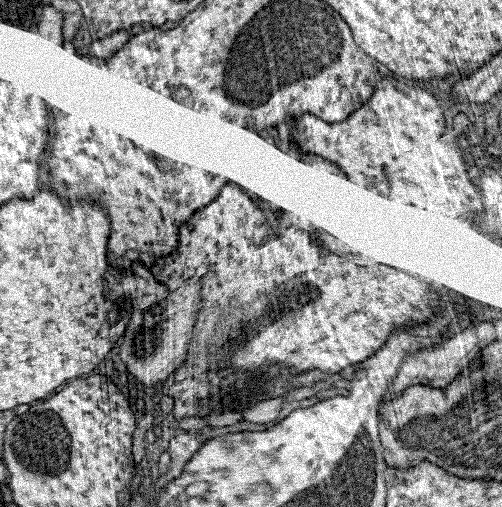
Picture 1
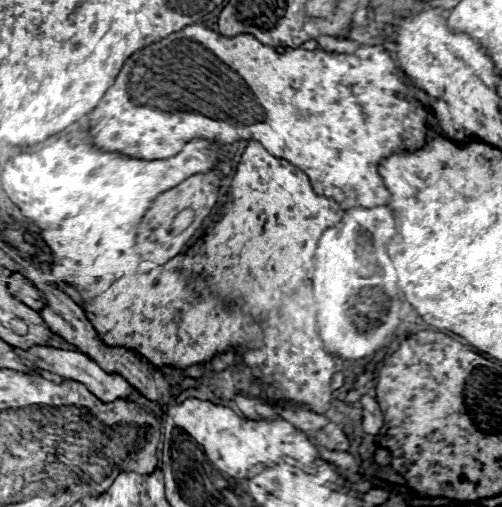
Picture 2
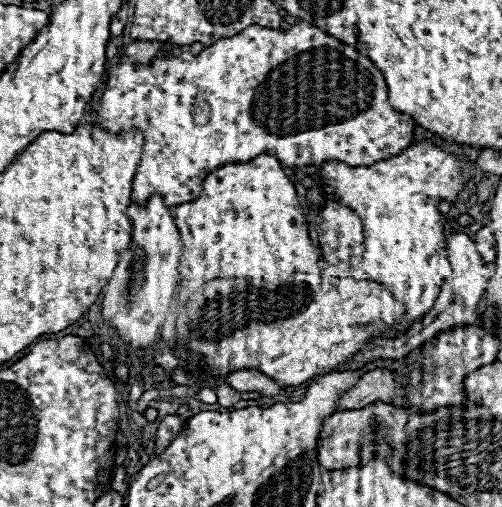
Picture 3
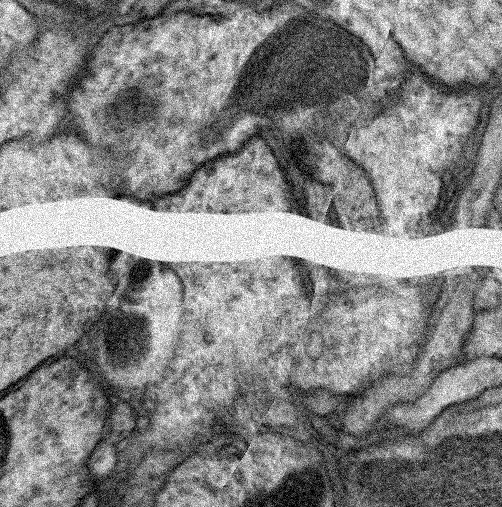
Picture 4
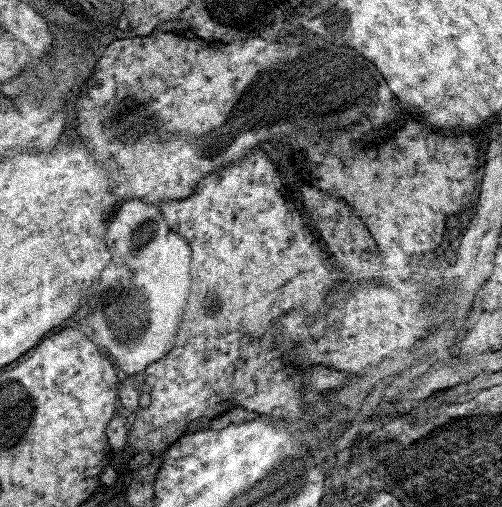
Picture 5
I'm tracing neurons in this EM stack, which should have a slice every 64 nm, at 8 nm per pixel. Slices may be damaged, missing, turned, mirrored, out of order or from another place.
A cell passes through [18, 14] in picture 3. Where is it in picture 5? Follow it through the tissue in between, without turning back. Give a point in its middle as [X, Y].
[13, 38]

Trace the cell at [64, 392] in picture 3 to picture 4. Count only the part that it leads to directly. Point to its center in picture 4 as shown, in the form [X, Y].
[2, 479]

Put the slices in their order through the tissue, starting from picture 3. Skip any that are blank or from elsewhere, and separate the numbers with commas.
3, 1, 2, 4, 5

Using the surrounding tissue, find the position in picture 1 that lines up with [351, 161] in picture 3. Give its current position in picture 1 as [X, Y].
[328, 115]

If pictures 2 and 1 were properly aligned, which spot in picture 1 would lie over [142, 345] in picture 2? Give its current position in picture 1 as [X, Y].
[381, 334]

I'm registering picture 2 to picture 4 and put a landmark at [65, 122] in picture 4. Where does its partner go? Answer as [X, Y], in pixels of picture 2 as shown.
[439, 128]

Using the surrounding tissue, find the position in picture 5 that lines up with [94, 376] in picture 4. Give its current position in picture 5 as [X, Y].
[99, 349]

